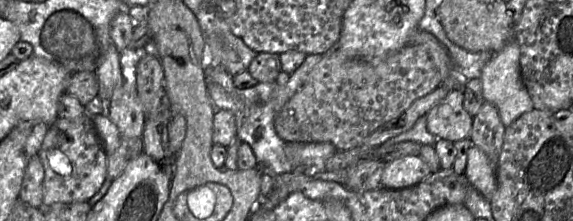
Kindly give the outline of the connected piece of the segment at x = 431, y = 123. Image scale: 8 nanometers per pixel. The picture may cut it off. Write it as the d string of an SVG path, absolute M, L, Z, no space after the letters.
M462 89L452 90L426 117L427 129L437 139L455 143L471 135L473 118L465 110Z

